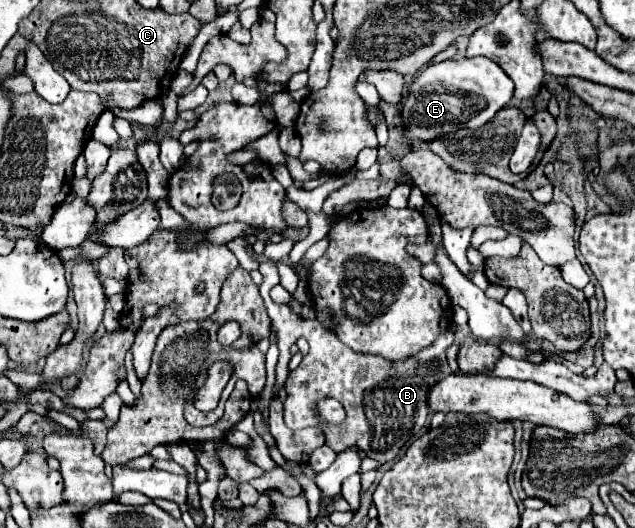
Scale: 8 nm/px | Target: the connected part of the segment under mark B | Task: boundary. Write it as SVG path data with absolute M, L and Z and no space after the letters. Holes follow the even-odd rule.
M260 262L258 268L264 276L260 284L260 294L264 298L268 316L274 328L290 328L304 336L310 344L310 354L300 362L300 366L290 372L284 388L284 422L290 430L300 428L322 428L326 444L336 452L348 450L348 446L358 446L364 454L378 462L378 466L396 458L398 450L424 428L428 418L428 386L442 382L448 374L464 374L462 370L452 370L446 362L446 340L436 340L428 350L400 362L384 360L372 354L352 352L344 346L332 332L328 332L318 320L300 320L290 306L274 304L270 298L270 288L278 284L278 266L274 262ZM320 398L336 398L348 418L344 426L320 426L316 414L316 404Z

